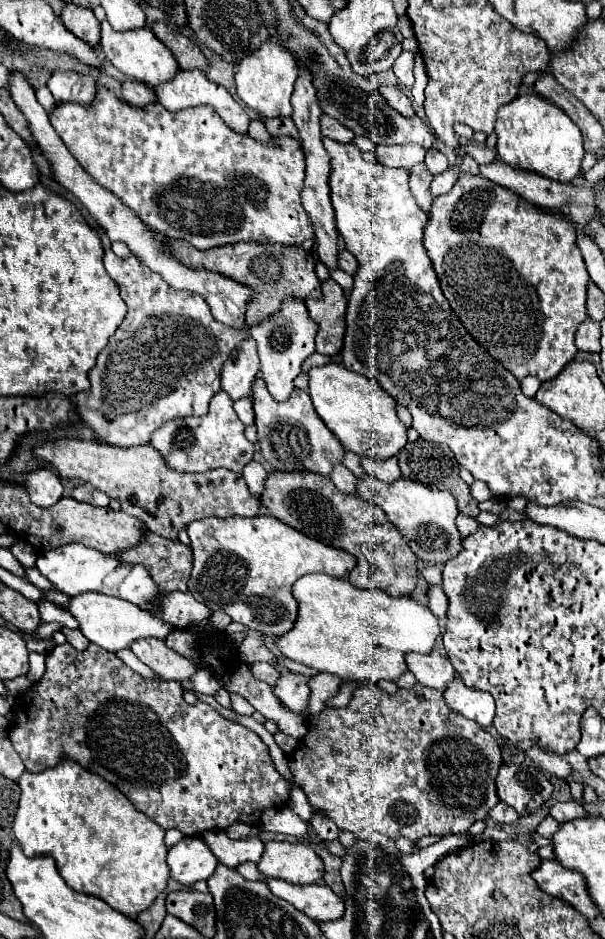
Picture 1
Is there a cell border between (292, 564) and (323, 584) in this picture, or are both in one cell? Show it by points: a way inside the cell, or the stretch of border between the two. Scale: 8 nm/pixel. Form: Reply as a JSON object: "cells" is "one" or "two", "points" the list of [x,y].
{"cells":"two","points":[[276,638],[285,635],[296,622],[299,607],[292,587],[300,577],[310,573],[322,572],[332,577],[348,578]]}

